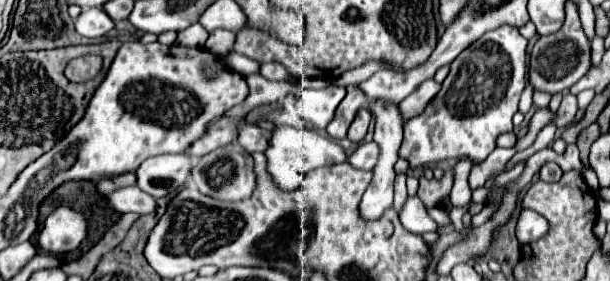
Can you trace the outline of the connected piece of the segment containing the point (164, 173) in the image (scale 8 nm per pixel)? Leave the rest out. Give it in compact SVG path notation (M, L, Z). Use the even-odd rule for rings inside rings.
M186 153L150 157L138 167L136 185L144 193L154 195L156 199L160 199L160 197L172 199L184 187L186 179L190 177L194 161L196 159Z

